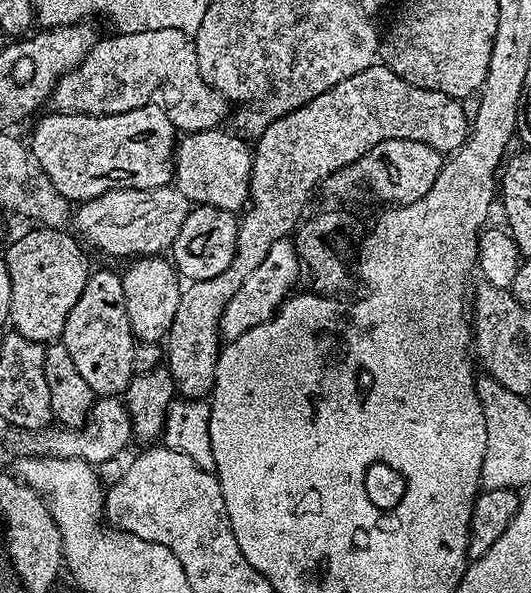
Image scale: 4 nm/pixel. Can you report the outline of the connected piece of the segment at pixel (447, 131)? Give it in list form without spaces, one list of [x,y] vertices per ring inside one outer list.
[[[376,64],[365,68],[365,72],[357,72],[357,76],[349,76],[349,80],[341,80],[329,92],[321,92],[309,104],[273,120],[269,128],[258,134],[253,142],[251,155],[251,189],[250,205],[242,211],[237,232],[237,248],[233,252],[233,260],[221,276],[213,276],[209,280],[191,282],[182,287],[183,295],[177,304],[177,312],[173,316],[173,324],[165,339],[165,365],[171,370],[175,381],[175,389],[185,398],[206,399],[215,386],[217,360],[221,349],[219,321],[225,312],[225,304],[233,300],[237,288],[245,284],[245,280],[265,260],[269,248],[273,244],[284,241],[287,234],[300,225],[303,214],[303,201],[320,184],[336,171],[358,161],[369,148],[381,144],[381,140],[400,138],[401,140],[417,140],[421,144],[429,144],[429,148],[437,148],[444,152],[458,151],[467,140],[469,133],[469,114],[463,111],[464,103],[458,98],[451,98],[445,92],[437,92],[429,88],[417,88],[388,66]]]

